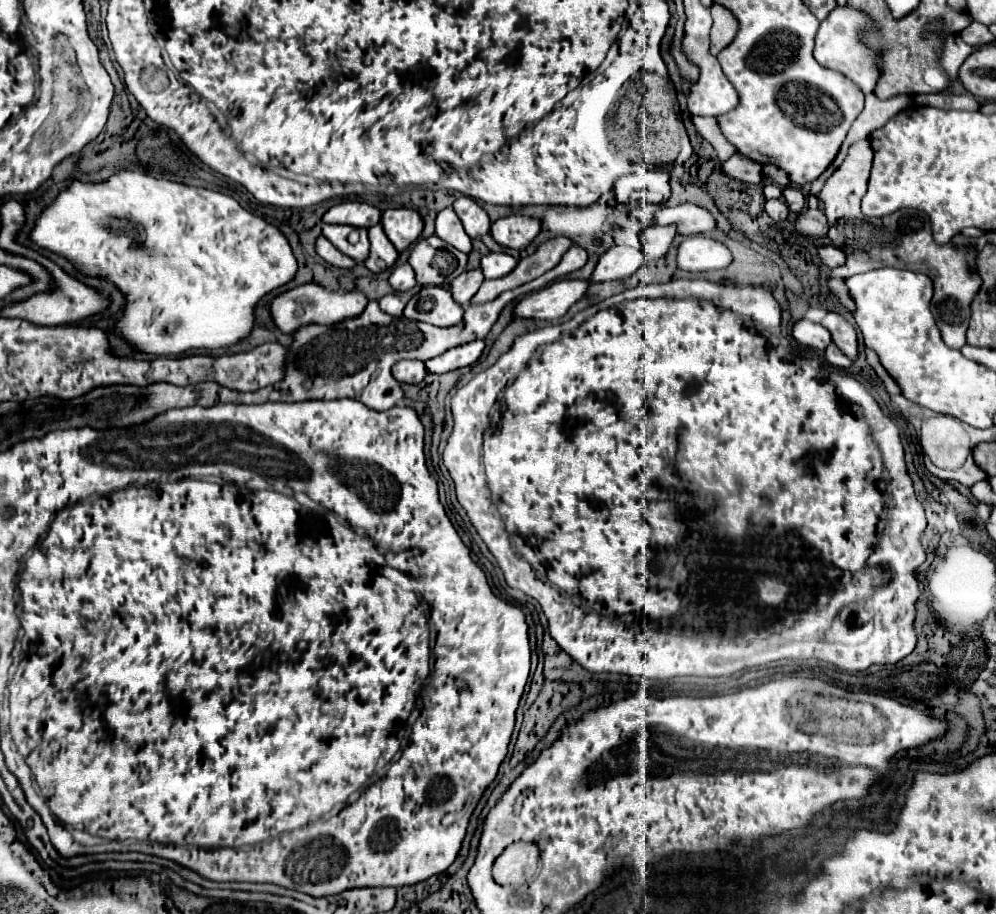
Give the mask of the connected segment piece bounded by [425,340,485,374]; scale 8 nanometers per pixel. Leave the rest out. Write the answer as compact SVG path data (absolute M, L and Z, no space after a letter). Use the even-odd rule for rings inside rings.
M473 340L473 342L467 342L463 346L455 346L455 348L443 352L439 356L427 360L425 366L433 374L443 374L443 372L449 372L449 370L465 368L465 366L471 366L479 360L483 348L485 348L483 340Z

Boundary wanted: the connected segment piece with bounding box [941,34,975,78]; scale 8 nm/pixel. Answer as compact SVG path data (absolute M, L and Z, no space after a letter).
M953 34L945 38L945 50L943 50L943 58L941 58L941 66L953 76L957 78L957 70L961 66L961 62L975 50L975 46L969 46L961 40L961 36Z

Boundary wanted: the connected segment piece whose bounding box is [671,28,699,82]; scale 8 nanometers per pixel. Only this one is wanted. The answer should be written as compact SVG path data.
M677 28L675 38L673 38L673 50L671 50L671 52L673 52L673 56L675 56L675 60L677 60L679 68L681 68L681 76L683 76L683 80L695 82L695 80L699 78L699 68L697 68L693 62L687 60L685 52L683 52L683 48L681 48L681 38L683 38L683 32L681 32L681 28Z

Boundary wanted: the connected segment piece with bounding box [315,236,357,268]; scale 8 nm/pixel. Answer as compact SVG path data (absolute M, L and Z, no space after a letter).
M319 236L317 242L315 242L315 252L325 260L329 262L331 266L337 266L337 268L353 268L357 262L353 262L353 258L341 254L327 238Z

